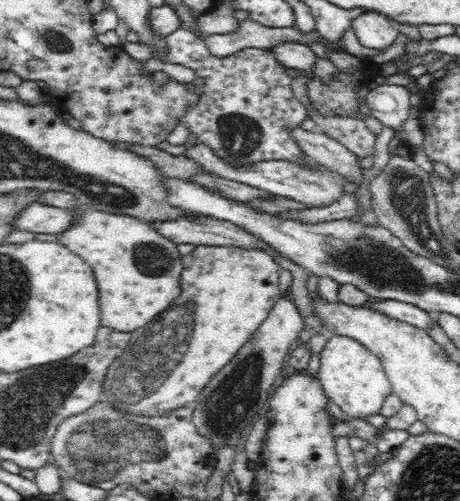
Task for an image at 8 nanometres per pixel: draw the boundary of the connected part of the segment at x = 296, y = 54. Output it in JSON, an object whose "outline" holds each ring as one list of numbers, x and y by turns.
{"outline":[[286,41,271,48,273,57,278,58,289,72,306,74,316,66,317,55,310,46,298,41]]}

